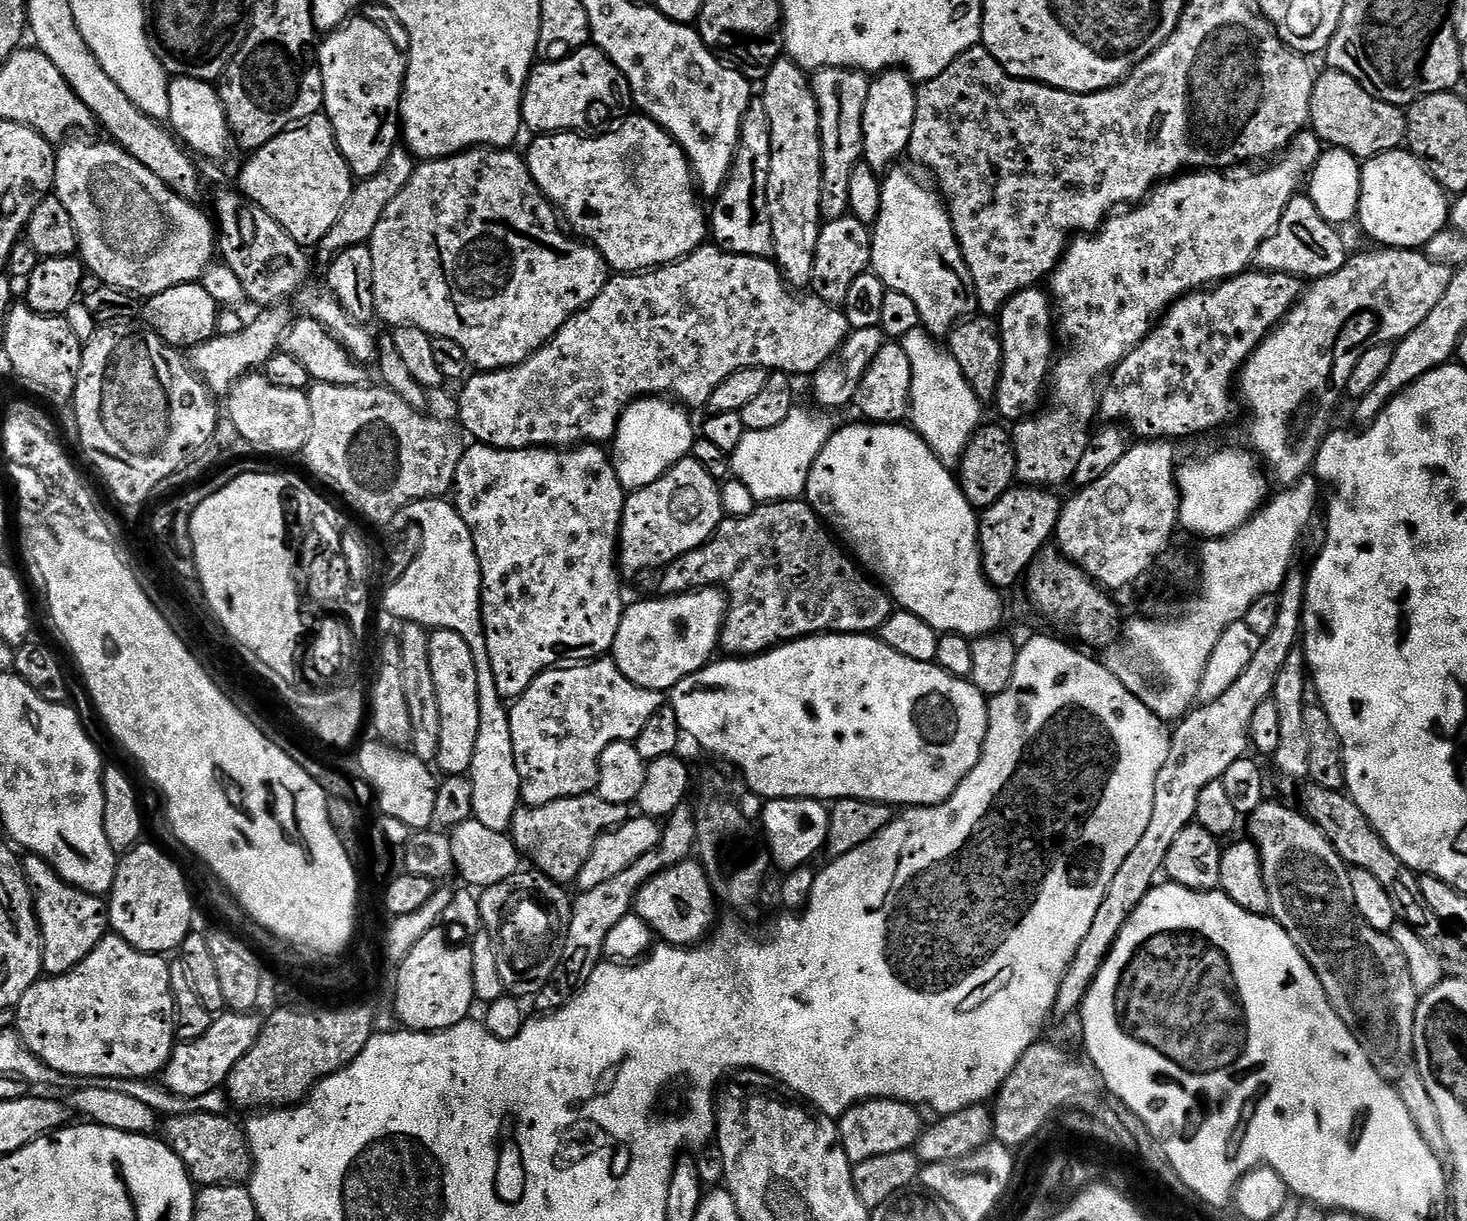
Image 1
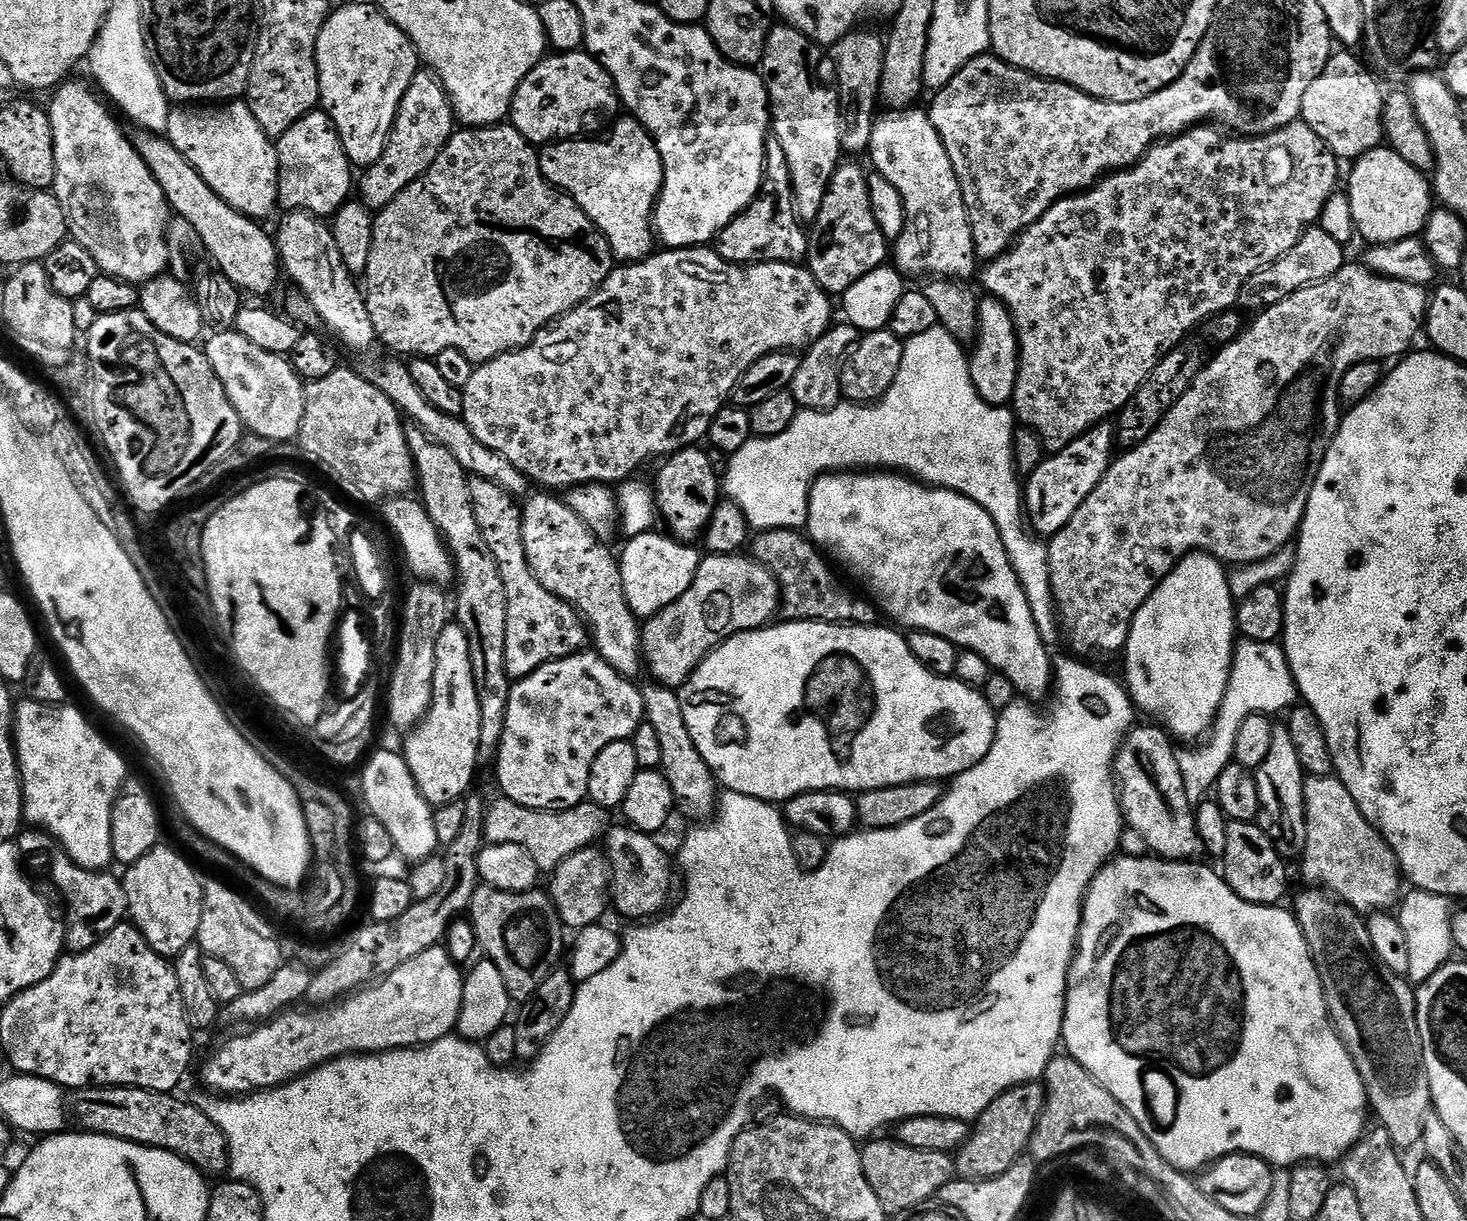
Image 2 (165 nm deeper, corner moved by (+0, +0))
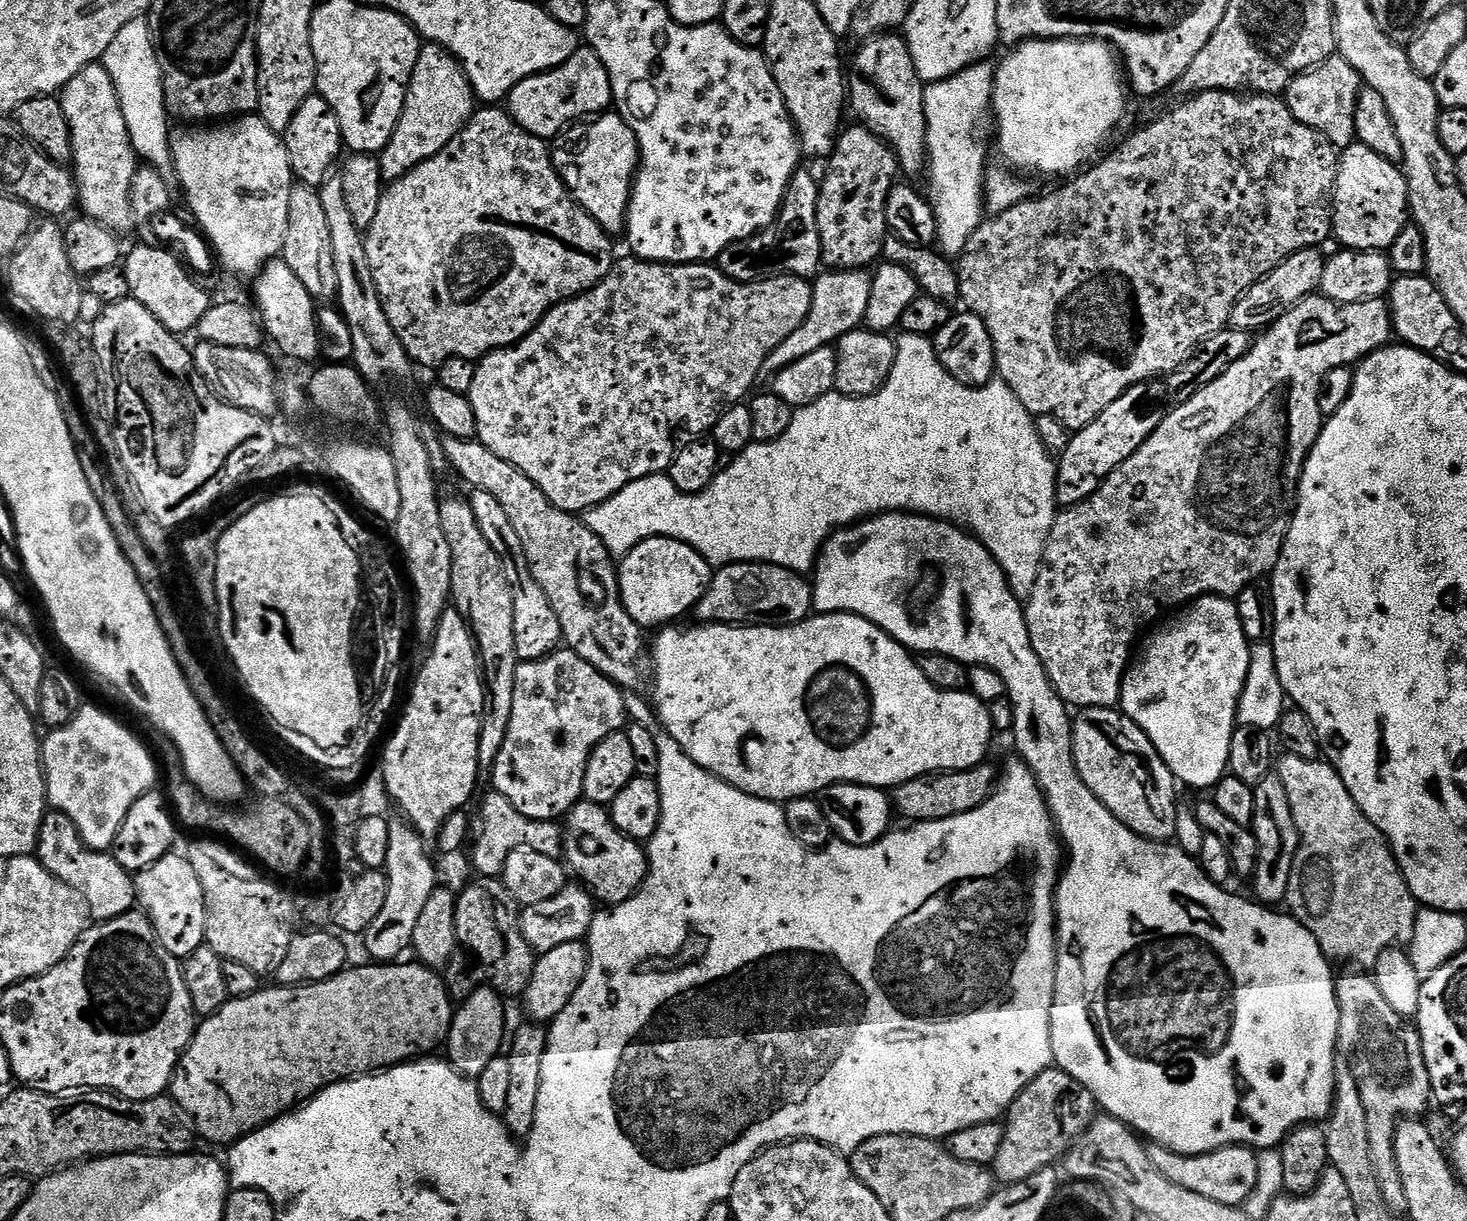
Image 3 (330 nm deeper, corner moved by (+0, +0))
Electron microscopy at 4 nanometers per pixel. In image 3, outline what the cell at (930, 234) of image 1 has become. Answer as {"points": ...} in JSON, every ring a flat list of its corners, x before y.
{"points":[[881,34,863,41,852,60,852,72,846,76,850,108,857,112,859,123,882,138,894,150,900,172,916,176,928,163,926,146,925,81,916,73,908,41,900,34]]}

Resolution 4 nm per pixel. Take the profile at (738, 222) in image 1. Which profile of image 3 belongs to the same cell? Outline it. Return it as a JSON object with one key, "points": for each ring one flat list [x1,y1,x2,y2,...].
{"points":[[807,167,797,168,792,176,790,186,784,195,784,204,772,227,764,229,757,236,751,236,749,240,739,240,737,244,731,244,718,258,718,267,728,279,737,280,743,284,750,284,754,280,763,280,769,276,802,276,812,278,822,268,822,242,818,238,818,194,820,193,820,180,812,172,807,172]]}

